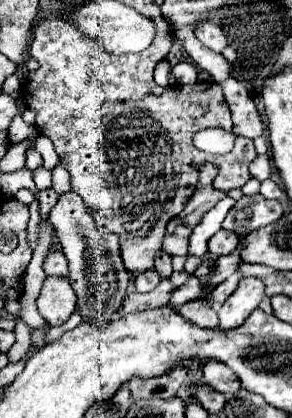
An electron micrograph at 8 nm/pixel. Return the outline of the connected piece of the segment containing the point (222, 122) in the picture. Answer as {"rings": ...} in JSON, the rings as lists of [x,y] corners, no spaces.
{"rings":[[[41,19],[39,25],[33,27],[33,41],[29,47],[29,55],[37,59],[41,67],[31,73],[27,85],[21,89],[27,107],[37,111],[37,129],[53,141],[61,163],[71,173],[71,191],[81,195],[93,209],[99,227],[121,237],[121,257],[125,269],[135,275],[153,269],[153,257],[161,249],[165,225],[181,213],[185,201],[191,197],[199,181],[201,163],[215,163],[219,173],[213,185],[217,189],[231,191],[235,187],[243,187],[251,179],[249,165],[257,157],[253,141],[245,137],[237,137],[233,151],[227,155],[209,155],[193,145],[193,135],[197,131],[209,127],[233,131],[231,111],[219,83],[205,81],[195,85],[159,87],[153,81],[155,65],[167,57],[171,46],[171,27],[165,19],[157,21],[157,37],[145,51],[127,55],[105,53],[97,41],[79,33],[79,29],[69,21]]]}

